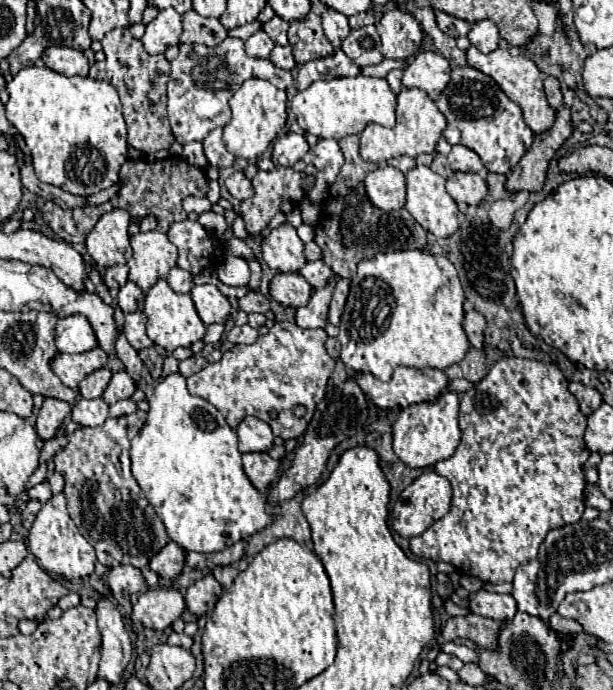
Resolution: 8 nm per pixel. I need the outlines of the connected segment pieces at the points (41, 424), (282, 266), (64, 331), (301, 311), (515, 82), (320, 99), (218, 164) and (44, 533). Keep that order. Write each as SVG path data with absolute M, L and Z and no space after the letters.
M45 398L41 410L39 410L39 416L37 416L37 424L35 424L35 430L37 430L37 436L47 442L55 436L57 428L63 424L63 418L65 414L71 410L71 406L63 400L57 400L57 398Z
M281 224L271 230L261 242L263 260L277 272L297 272L307 260L303 256L303 242L291 224Z
M73 314L71 318L59 318L55 328L55 346L59 352L67 354L81 354L93 350L97 342L87 318L83 318L81 314Z
M331 282L331 286L323 286L323 290L315 290L311 294L311 300L307 302L307 306L297 308L295 320L301 328L325 328L327 306L331 302L333 288L335 288L335 282Z
M471 46L469 50L467 50L467 64L469 66L473 66L473 68L477 68L477 70L481 70L483 74L487 74L487 76L491 76L499 86L501 86L501 90L513 100L513 102L517 102L519 106L521 106L521 110L523 110L523 118L525 118L525 122L527 122L527 126L535 132L535 134L541 134L541 132L545 132L547 128L551 128L551 124L555 122L555 112L549 108L549 104L547 104L547 98L545 98L545 92L543 92L543 80L541 80L541 72L539 72L539 68L537 68L537 64L529 58L529 56L525 56L525 54L521 54L521 52L509 52L509 50L505 50L505 48L497 48L497 50L493 50L493 52L489 52L489 54L483 54L483 52L479 52L475 46Z
M355 76L355 78L317 80L307 90L295 94L295 98L291 100L291 110L305 132L317 138L341 140L349 134L359 134L369 122L377 122L381 126L393 126L395 94L391 92L385 78Z
M215 128L207 134L207 138L203 140L203 150L209 160L209 166L215 168L227 168L235 160L235 156L225 148L225 142L221 138L221 128Z
M63 494L51 496L43 504L43 508L35 516L35 522L33 522L31 530L29 530L27 548L31 550L31 554L41 564L43 570L47 570L49 574L59 574L59 576L63 576L67 580L73 580L73 578L89 576L93 572L93 566L95 566L97 558L95 558L93 546L79 534L77 526L69 518L65 504L67 502L65 502Z

